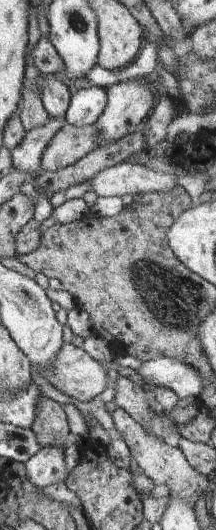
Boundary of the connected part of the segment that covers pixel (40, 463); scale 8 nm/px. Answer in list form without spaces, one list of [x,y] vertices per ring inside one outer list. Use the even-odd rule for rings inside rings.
[[[47,445],[24,463],[25,476],[38,489],[56,483],[66,483],[69,472],[65,459],[64,447]]]

